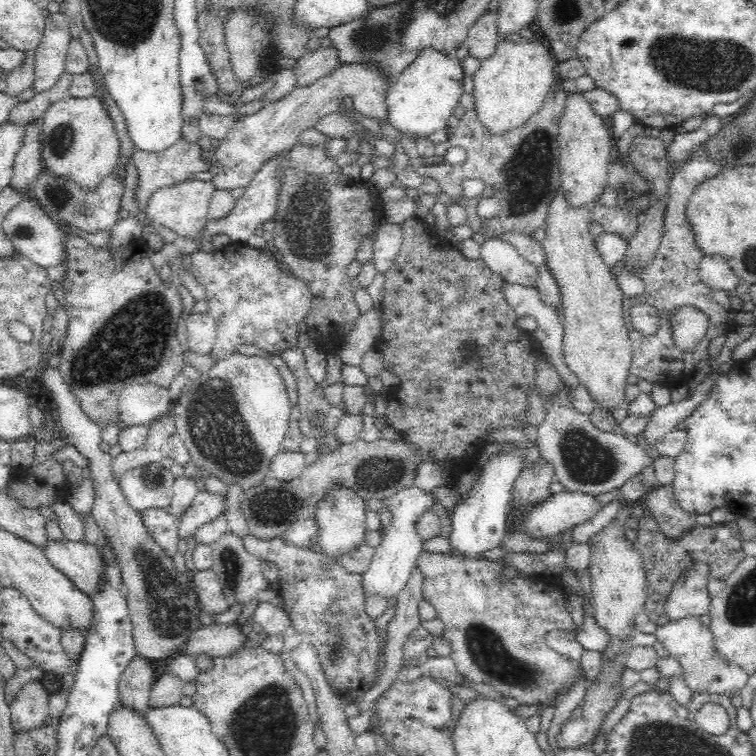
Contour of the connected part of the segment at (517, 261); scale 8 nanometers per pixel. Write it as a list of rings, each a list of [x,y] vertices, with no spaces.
[[[499,236],[486,237],[479,245],[479,253],[488,268],[500,273],[508,283],[535,286],[537,266],[520,256],[514,245]]]

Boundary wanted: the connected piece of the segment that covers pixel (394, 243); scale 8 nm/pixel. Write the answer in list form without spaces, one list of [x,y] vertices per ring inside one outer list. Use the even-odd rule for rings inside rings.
[[[384,222],[373,244],[372,259],[376,261],[376,269],[385,272],[396,260],[400,246],[404,240],[404,229],[399,223]]]

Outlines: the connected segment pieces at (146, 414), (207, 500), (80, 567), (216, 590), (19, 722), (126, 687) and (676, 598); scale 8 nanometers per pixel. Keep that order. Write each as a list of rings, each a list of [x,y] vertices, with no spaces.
[[[152,382],[128,384],[118,396],[119,417],[123,426],[152,424],[167,412],[168,389]]]
[[[206,490],[198,491],[190,508],[178,518],[178,537],[185,540],[194,534],[206,522],[214,520],[222,512],[227,512],[226,500]]]
[[[48,539],[41,550],[48,563],[87,596],[92,596],[98,590],[96,586],[100,582],[104,565],[96,545]]]
[[[200,570],[191,575],[194,591],[199,598],[199,606],[204,607],[210,615],[214,616],[220,610],[226,610],[230,606],[224,602],[220,582],[212,570]]]
[[[41,680],[26,683],[9,704],[11,727],[15,734],[28,732],[46,724],[49,692]]]
[[[137,655],[124,670],[119,682],[119,706],[142,712],[150,702],[148,696],[154,682],[155,670],[152,663]]]
[[[697,563],[680,581],[674,584],[665,602],[670,621],[707,614],[711,605],[707,583],[708,567]]]

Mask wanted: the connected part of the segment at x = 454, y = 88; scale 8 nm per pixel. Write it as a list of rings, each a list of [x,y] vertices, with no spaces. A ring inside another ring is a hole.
[[[432,48],[424,50],[386,93],[387,122],[402,134],[428,136],[453,123],[453,114],[463,93],[464,70],[456,56],[440,55]]]

